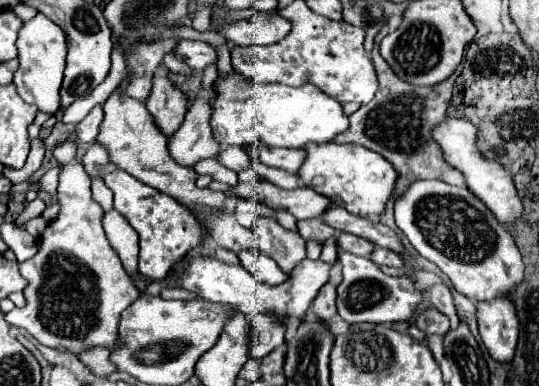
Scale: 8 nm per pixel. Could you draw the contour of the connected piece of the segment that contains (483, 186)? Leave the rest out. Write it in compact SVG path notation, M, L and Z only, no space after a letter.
M446 119L442 125L438 125L434 129L434 139L440 143L440 147L446 155L446 161L464 173L470 191L474 195L478 195L490 207L490 211L494 211L494 215L500 219L500 223L510 229L512 221L522 211L520 199L516 195L516 187L512 183L512 175L504 167L498 167L498 163L490 163L490 161L482 159L482 155L476 151L476 145L474 145L476 131L478 129L464 119Z

